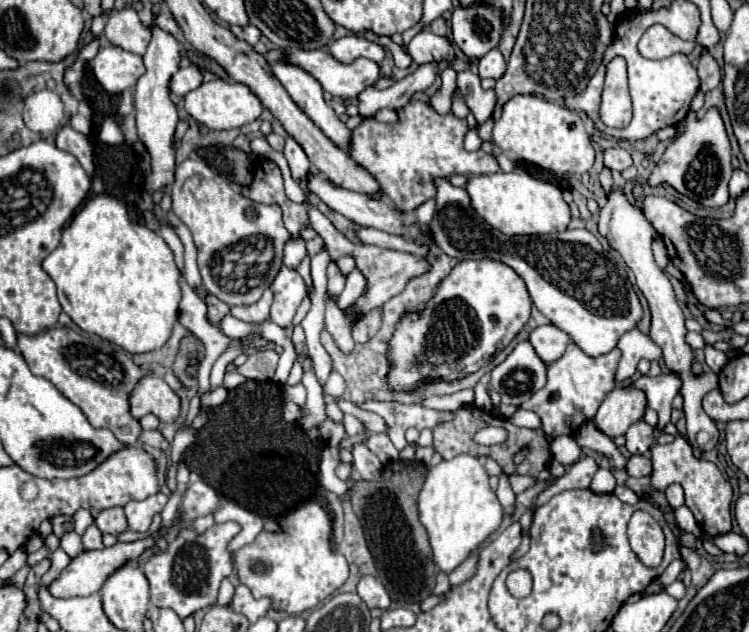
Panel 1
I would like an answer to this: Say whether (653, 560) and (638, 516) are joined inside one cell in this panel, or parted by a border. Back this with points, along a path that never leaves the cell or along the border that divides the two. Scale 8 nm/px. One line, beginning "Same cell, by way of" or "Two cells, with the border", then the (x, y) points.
Same cell, by way of (650, 558), (636, 541)

